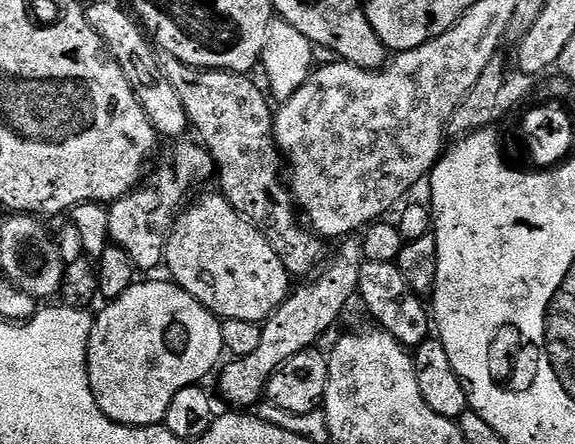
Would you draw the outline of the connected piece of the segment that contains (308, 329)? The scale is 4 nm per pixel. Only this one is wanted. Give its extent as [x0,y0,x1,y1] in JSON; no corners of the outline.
[218,237,365,409]

